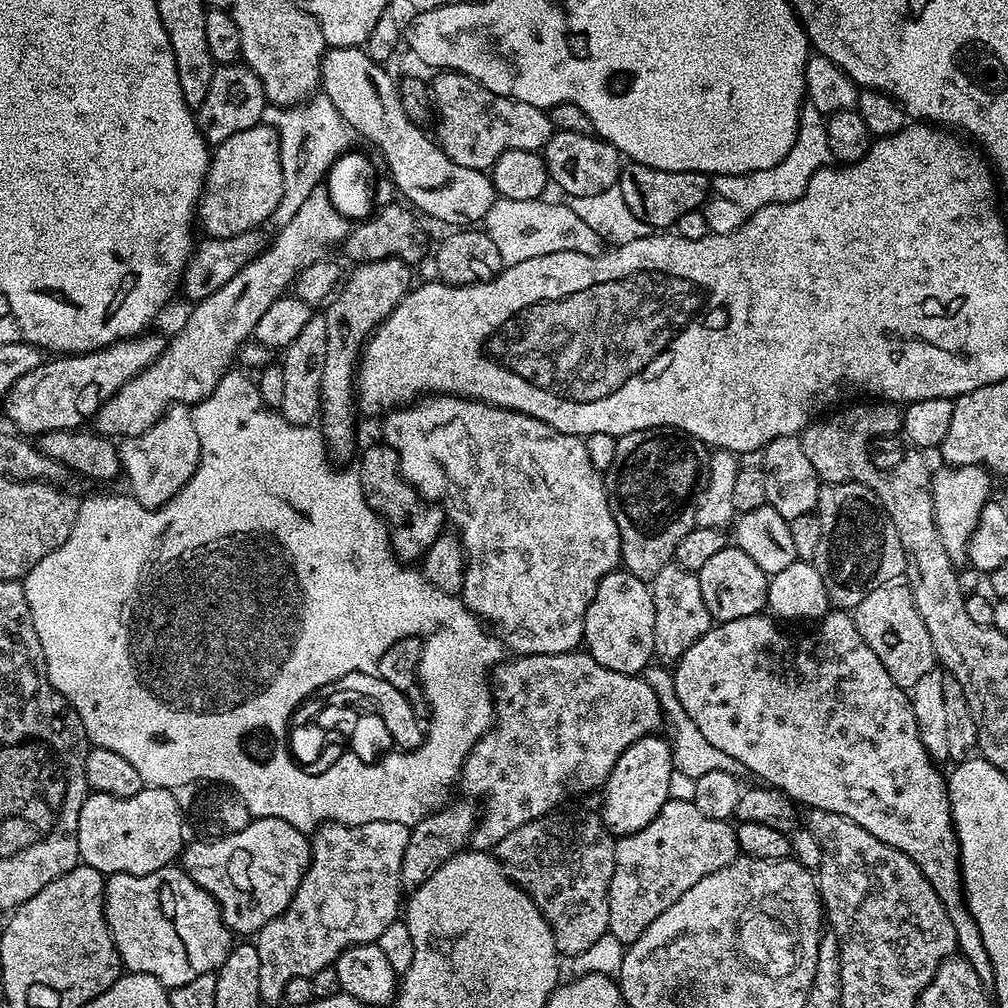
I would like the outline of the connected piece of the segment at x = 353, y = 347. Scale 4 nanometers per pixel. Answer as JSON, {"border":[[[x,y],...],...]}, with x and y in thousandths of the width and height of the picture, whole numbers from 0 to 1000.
{"border":[[[395,254],[382,258],[363,258],[352,263],[349,271],[344,271],[335,289],[324,299],[319,313],[323,319],[323,363],[319,367],[317,384],[317,407],[315,424],[326,449],[341,456],[353,444],[353,367],[357,351],[365,340],[373,324],[380,319],[399,300],[399,296],[410,285],[406,259]]]}

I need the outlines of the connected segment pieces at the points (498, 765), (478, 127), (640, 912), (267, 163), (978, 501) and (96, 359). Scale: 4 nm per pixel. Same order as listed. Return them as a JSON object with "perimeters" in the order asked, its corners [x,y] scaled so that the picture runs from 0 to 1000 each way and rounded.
{"perimeters":[[[[568,645],[558,649],[537,651],[513,650],[491,660],[486,667],[486,682],[490,695],[490,717],[471,738],[456,762],[454,782],[469,795],[481,794],[472,822],[468,824],[467,840],[472,843],[491,842],[502,827],[510,827],[514,819],[545,809],[560,794],[563,782],[575,786],[578,782],[594,783],[609,764],[609,756],[633,732],[656,725],[659,705],[649,685],[638,670],[613,669],[601,665],[582,646]]],[[[440,69],[434,75],[427,83],[431,92],[431,135],[437,148],[454,165],[484,169],[502,149],[536,151],[546,141],[550,128],[541,108],[490,93],[458,71]]],[[[664,792],[657,804],[653,804],[649,815],[611,833],[609,867],[603,884],[603,924],[606,932],[611,932],[616,938],[624,938],[639,926],[645,915],[649,915],[649,911],[653,911],[653,907],[657,907],[657,903],[665,903],[665,899],[669,899],[669,895],[673,895],[673,891],[677,891],[688,875],[696,875],[696,871],[716,863],[716,859],[730,852],[731,848],[730,823],[722,813],[700,812],[686,793]]],[[[257,122],[253,123],[248,129],[240,129],[236,133],[224,137],[224,141],[213,144],[212,150],[209,152],[206,160],[206,176],[202,179],[202,188],[198,191],[198,201],[196,203],[196,222],[203,226],[205,233],[209,236],[232,236],[232,232],[240,232],[257,227],[258,222],[265,223],[269,219],[273,205],[276,204],[278,195],[280,194],[280,163],[277,160],[277,135],[267,124]]],[[[972,461],[958,463],[935,462],[924,473],[925,497],[927,498],[928,520],[940,553],[945,558],[959,553],[960,536],[964,533],[973,506],[981,499],[984,482],[983,469]]],[[[148,327],[129,337],[119,337],[106,345],[98,345],[95,349],[80,349],[78,351],[60,351],[55,355],[45,356],[30,371],[22,371],[14,383],[2,394],[4,409],[8,412],[7,420],[17,430],[28,435],[39,435],[43,429],[54,427],[75,427],[94,414],[95,408],[125,379],[129,379],[138,369],[147,364],[163,350],[164,334],[159,334],[155,327]]]]}

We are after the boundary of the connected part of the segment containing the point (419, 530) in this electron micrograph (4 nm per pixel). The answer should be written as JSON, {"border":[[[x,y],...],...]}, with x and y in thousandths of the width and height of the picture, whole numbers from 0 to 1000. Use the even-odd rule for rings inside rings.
{"border":[[[380,438],[369,440],[361,449],[358,447],[357,481],[363,498],[372,506],[386,521],[387,539],[394,556],[398,558],[416,557],[431,542],[431,538],[441,527],[442,513],[440,505],[436,500],[420,495],[399,474],[395,450],[387,441]]]}

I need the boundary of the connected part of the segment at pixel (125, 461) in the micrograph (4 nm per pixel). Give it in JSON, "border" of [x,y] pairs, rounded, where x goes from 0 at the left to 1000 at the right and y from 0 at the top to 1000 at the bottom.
{"border":[[[172,401],[163,408],[163,414],[149,427],[130,435],[123,435],[117,440],[119,463],[127,471],[129,490],[138,500],[146,504],[159,504],[187,480],[198,457],[196,427],[192,427],[189,408],[184,402]]]}

